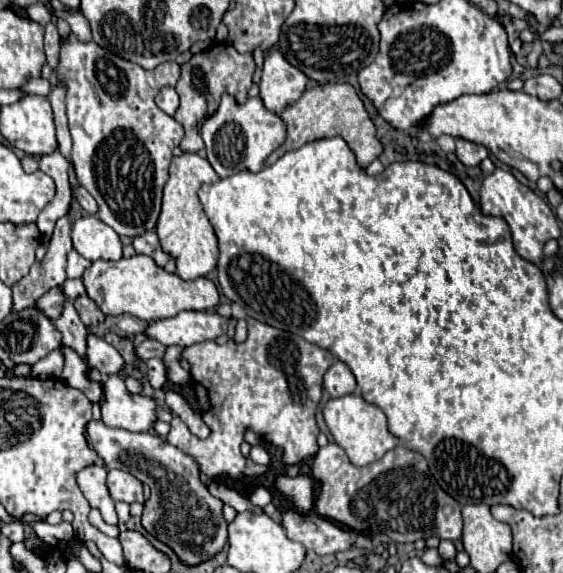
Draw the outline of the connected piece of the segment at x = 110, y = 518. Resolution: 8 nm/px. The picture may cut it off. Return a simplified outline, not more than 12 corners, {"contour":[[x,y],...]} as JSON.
{"contour":[[100,464],[78,472],[78,486],[106,524],[118,524]]}

